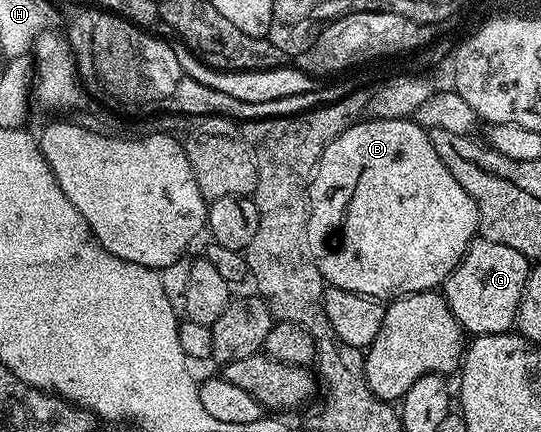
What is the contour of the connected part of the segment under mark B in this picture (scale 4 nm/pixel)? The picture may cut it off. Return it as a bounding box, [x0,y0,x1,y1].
[305,118,481,302]

